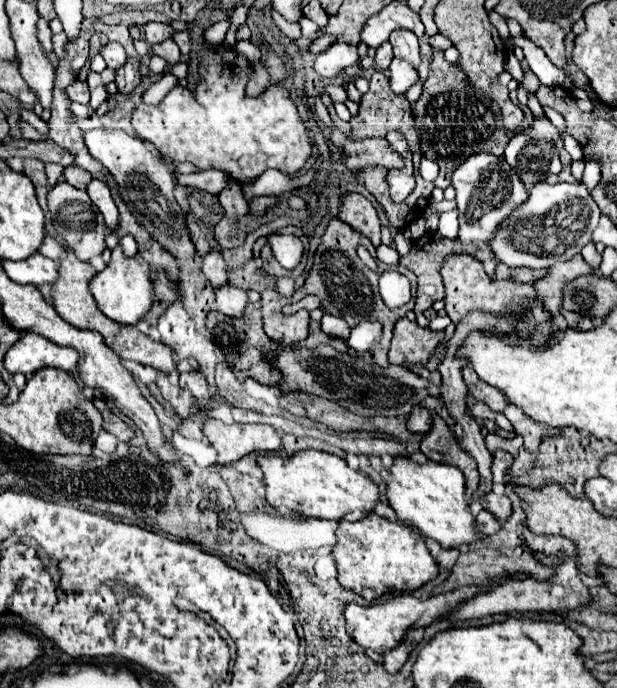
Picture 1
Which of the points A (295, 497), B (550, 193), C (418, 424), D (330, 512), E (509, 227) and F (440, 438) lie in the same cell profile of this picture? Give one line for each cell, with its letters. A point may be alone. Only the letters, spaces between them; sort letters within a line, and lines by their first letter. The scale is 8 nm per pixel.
A D
B E
C
F

